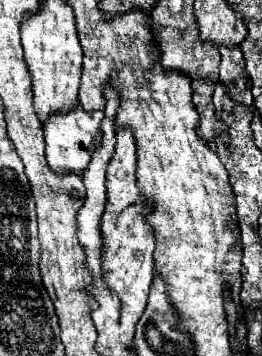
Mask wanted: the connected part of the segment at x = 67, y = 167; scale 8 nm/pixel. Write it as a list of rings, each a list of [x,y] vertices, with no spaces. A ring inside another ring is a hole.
[[[81,104],[73,106],[73,110],[67,112],[57,112],[51,114],[43,122],[45,130],[45,156],[47,162],[53,170],[61,172],[83,172],[85,166],[91,160],[91,152],[99,146],[101,140],[101,120],[103,120],[103,110],[83,110]]]

